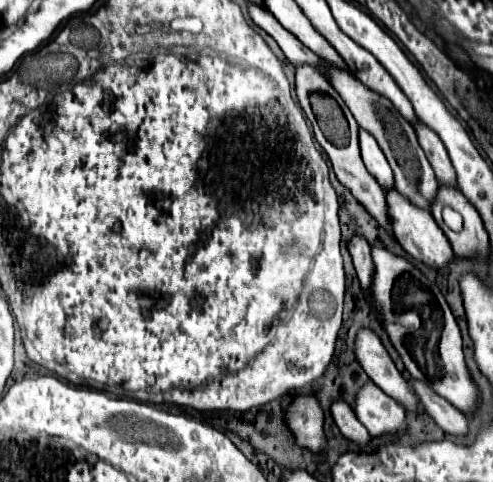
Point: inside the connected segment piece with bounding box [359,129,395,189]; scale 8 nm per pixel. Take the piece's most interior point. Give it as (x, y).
(373, 157)

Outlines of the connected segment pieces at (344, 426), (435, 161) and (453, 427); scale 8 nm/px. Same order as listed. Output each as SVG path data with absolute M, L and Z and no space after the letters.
M335 401L331 405L331 413L333 413L333 419L335 419L339 431L343 433L343 437L347 437L349 441L359 443L359 445L367 445L371 441L369 431L361 425L361 421L357 421L353 409L347 403Z
M421 121L415 125L415 131L419 137L419 145L423 147L427 159L435 171L437 181L449 181L449 185L457 185L457 175L453 173L453 165L449 161L449 155L445 153L445 145L437 137L437 133L433 133Z
M411 381L415 393L421 397L421 403L427 411L427 415L431 415L435 419L435 423L449 435L455 437L463 437L467 435L469 427L467 427L467 419L461 411L457 411L449 401L445 401L443 397L435 395L429 385L425 385L423 381Z

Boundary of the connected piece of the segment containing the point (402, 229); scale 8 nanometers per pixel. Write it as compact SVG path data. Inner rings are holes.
M397 189L387 191L387 205L389 205L389 215L393 221L393 231L395 231L395 239L399 241L399 245L417 261L421 261L423 265L431 267L431 269L445 269L453 259L453 249L447 241L447 237L443 235L443 231L439 229L439 225L433 221L433 217L423 211L417 209L415 205L411 205L403 195L399 195Z

